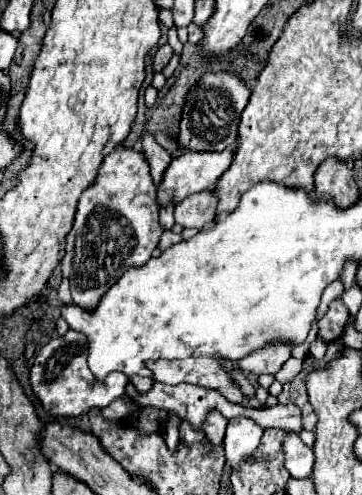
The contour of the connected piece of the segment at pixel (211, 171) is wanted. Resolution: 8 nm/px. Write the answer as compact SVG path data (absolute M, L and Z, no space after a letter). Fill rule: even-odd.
M235 146L223 152L185 152L171 160L163 184L157 190L157 202L161 206L169 202L181 202L185 196L213 188L221 174L231 166Z

